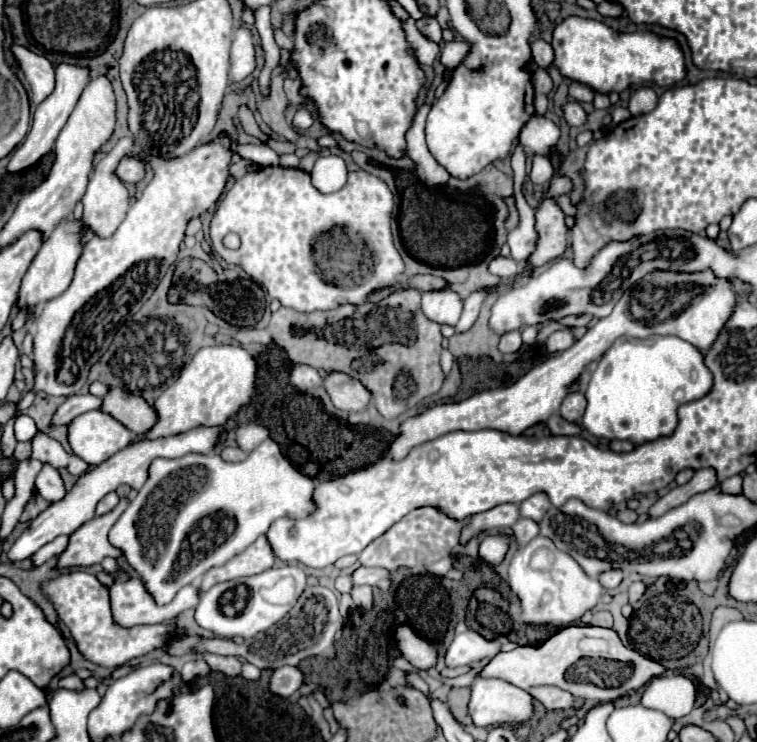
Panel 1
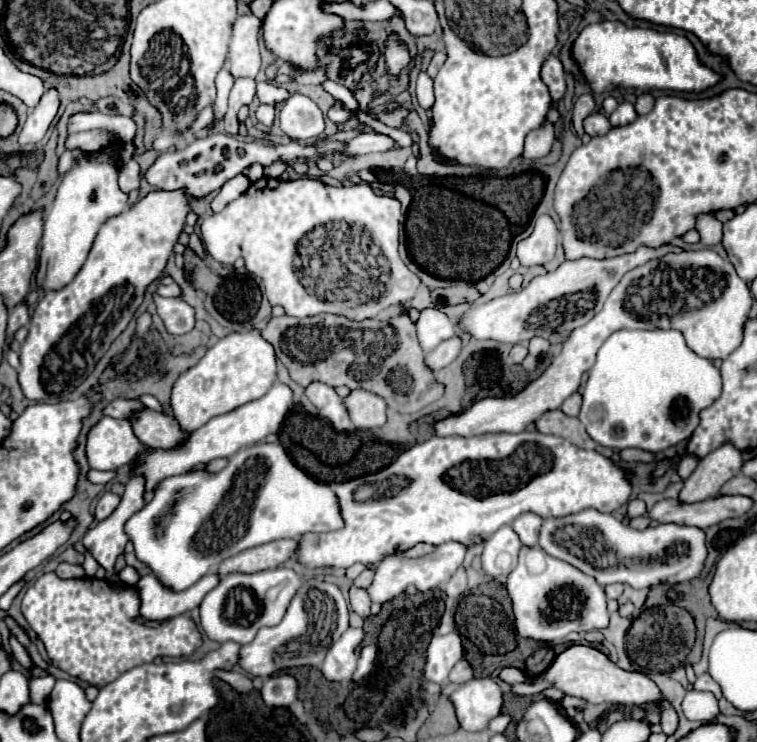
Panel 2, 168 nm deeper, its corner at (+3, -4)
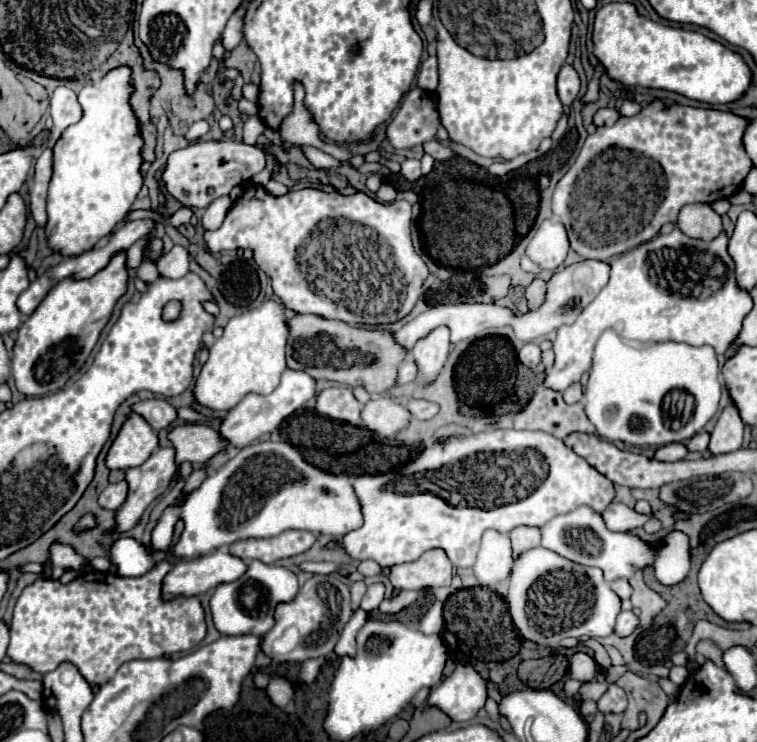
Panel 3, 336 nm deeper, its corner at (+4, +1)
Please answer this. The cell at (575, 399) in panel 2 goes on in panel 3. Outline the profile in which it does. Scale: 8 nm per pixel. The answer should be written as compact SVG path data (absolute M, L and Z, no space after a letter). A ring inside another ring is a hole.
M575 382L573 386L569 386L569 388L563 392L563 400L565 400L567 404L575 404L575 402L579 402L581 398L583 398L583 388L581 388L579 382Z

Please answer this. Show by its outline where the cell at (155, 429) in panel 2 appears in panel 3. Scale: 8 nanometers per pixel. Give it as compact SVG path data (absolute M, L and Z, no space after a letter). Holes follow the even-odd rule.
M209 424L173 426L167 438L175 448L175 458L179 464L183 462L205 464L213 454L225 450L227 446L227 442L219 438L217 428Z

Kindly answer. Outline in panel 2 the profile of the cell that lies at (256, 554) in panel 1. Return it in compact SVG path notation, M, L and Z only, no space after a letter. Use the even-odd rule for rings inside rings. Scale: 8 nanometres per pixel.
M280 539L272 541L260 547L246 549L226 561L220 563L218 573L224 577L228 573L256 573L264 569L276 569L288 559L292 559L298 551L298 541L296 539Z

